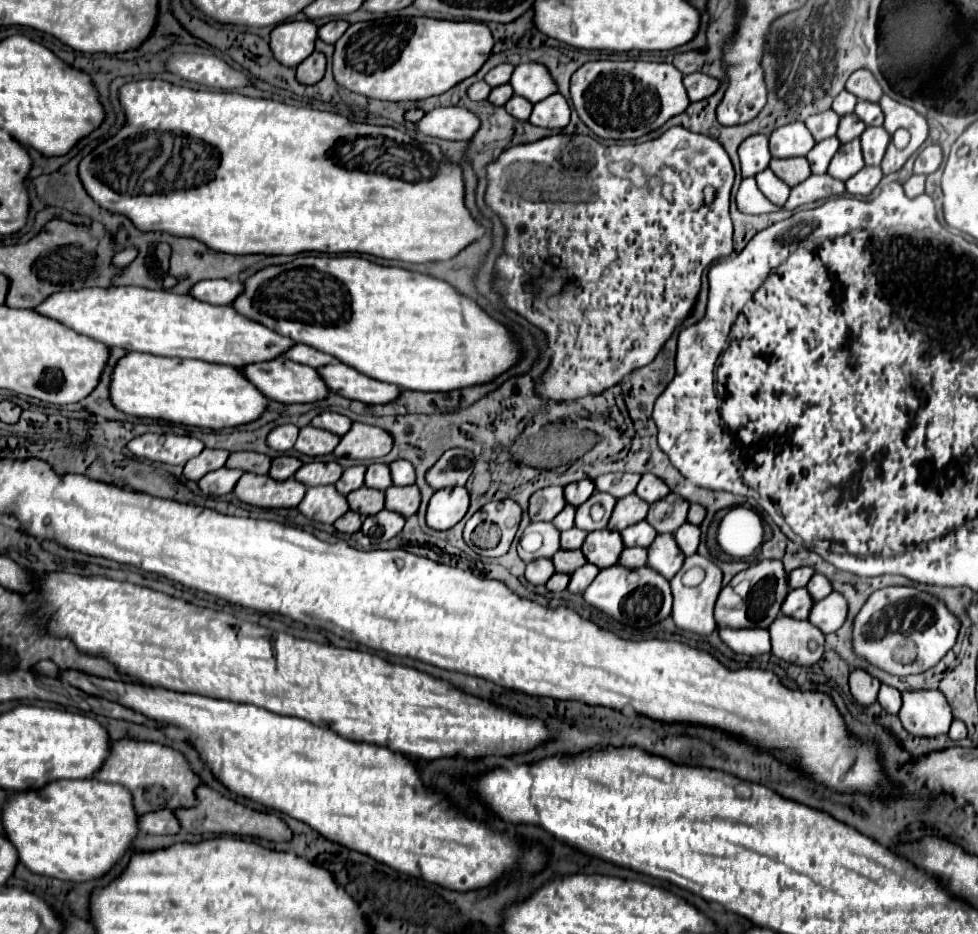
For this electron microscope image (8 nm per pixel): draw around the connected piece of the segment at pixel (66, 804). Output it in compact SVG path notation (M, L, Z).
M57 780L41 790L11 794L3 808L3 826L7 838L19 852L19 860L35 874L61 878L67 882L89 882L105 876L131 850L139 834L139 814L133 806L133 796L119 784L97 780Z

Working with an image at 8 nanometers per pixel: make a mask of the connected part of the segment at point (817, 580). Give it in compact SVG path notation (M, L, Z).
M815 574L811 578L811 584L807 584L807 590L811 592L811 596L815 596L815 602L819 602L819 600L823 600L825 596L829 596L833 592L833 586L827 580L825 574Z

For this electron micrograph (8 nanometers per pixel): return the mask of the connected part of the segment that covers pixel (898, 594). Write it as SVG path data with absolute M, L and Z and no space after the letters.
M915 586L875 590L853 624L853 648L881 670L907 676L935 666L955 644L961 620L937 596Z

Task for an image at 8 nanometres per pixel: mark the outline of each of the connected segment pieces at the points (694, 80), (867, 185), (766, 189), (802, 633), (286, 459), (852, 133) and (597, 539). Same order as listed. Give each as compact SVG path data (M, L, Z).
M703 72L687 74L687 76L683 78L683 84L685 84L685 88L687 88L687 94L689 94L689 100L691 100L691 102L709 98L711 94L715 94L715 92L719 90L719 80L713 78L713 76L707 76L707 74L703 74Z
M865 166L863 170L859 170L855 176L851 176L845 182L847 192L855 194L855 196L867 196L881 182L881 178L883 178L883 172L879 166Z
M765 168L763 172L759 172L759 174L755 176L755 180L757 180L759 190L761 190L773 204L783 206L785 200L789 198L789 190L791 190L791 188L789 188L783 180L779 180L769 168Z
M779 616L769 628L773 654L785 662L813 666L823 656L825 636L807 620Z
M277 456L277 458L273 460L273 464L271 464L269 476L275 478L275 480L287 480L287 478L291 478L291 476L297 472L297 468L301 468L301 466L303 466L303 462L301 462L299 458L295 458L295 456Z
M849 114L849 116L841 116L839 128L837 128L837 138L845 144L851 142L855 138L859 138L865 130L865 124L857 118L857 114Z
M603 528L603 530L589 532L581 550L591 564L599 568L609 568L611 564L617 564L623 548L625 544L623 544L621 534Z

